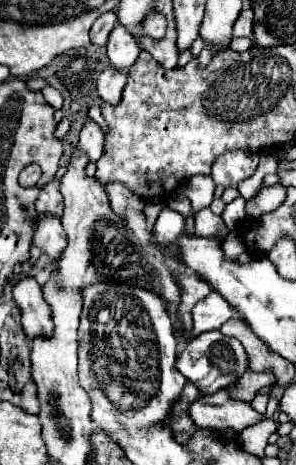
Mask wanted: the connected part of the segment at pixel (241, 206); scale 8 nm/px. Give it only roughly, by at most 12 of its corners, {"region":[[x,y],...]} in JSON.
{"region":[[238,196],[222,214],[228,228],[246,218],[246,200]]}

